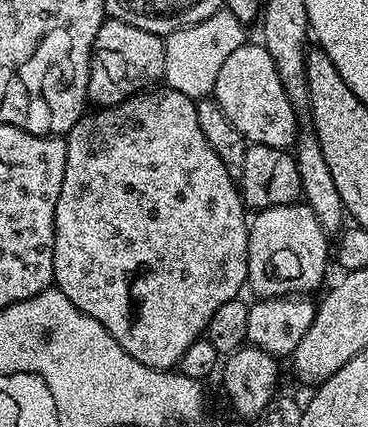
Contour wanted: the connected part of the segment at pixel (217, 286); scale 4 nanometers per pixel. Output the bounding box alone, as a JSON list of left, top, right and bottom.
[53,88,248,372]

